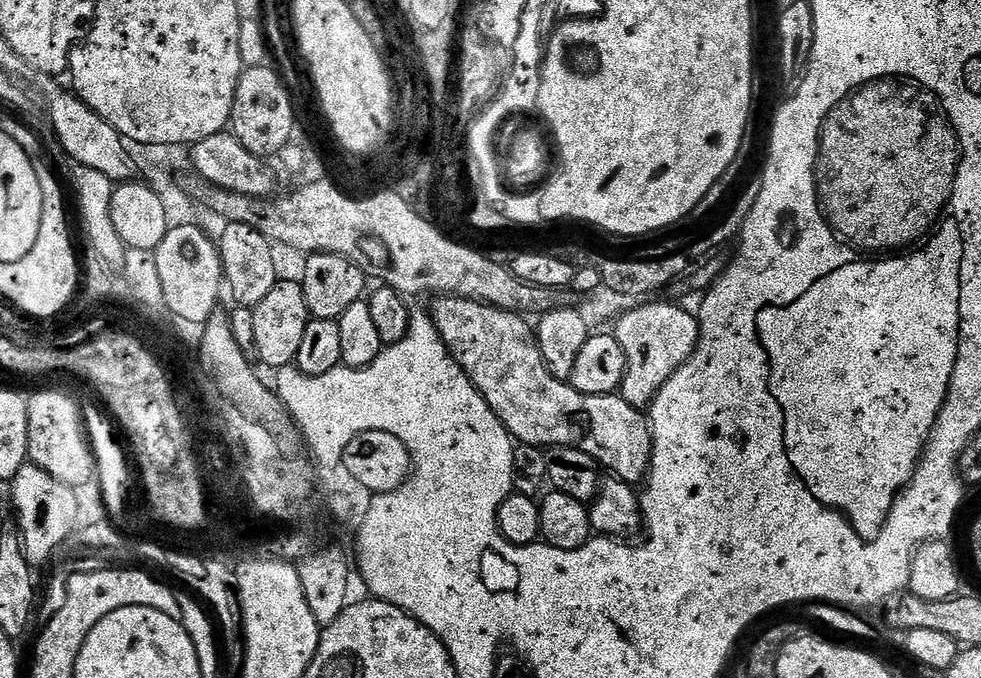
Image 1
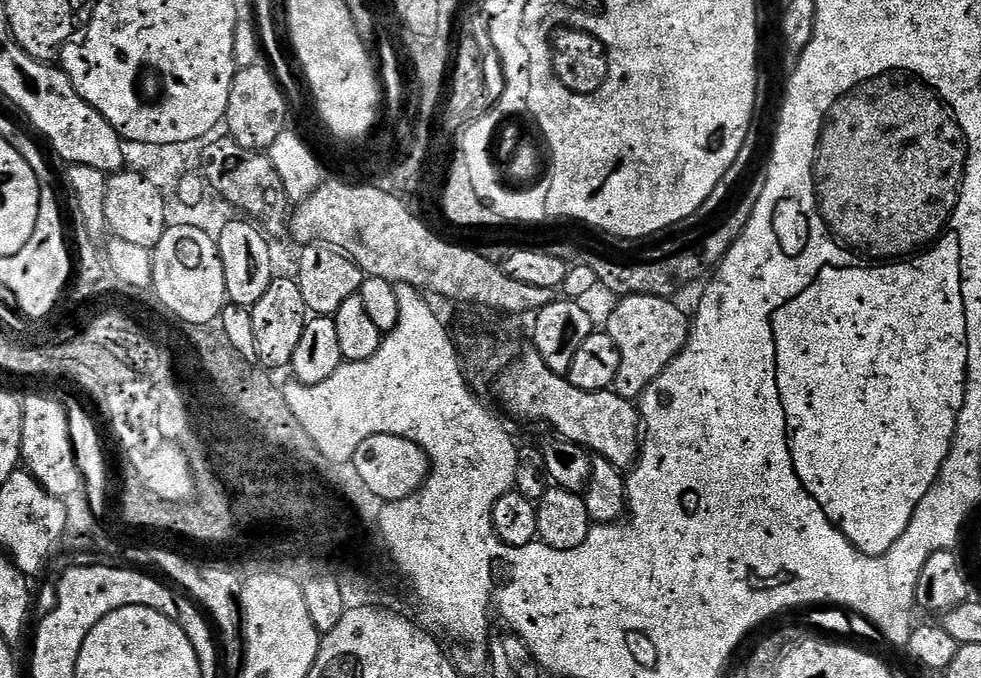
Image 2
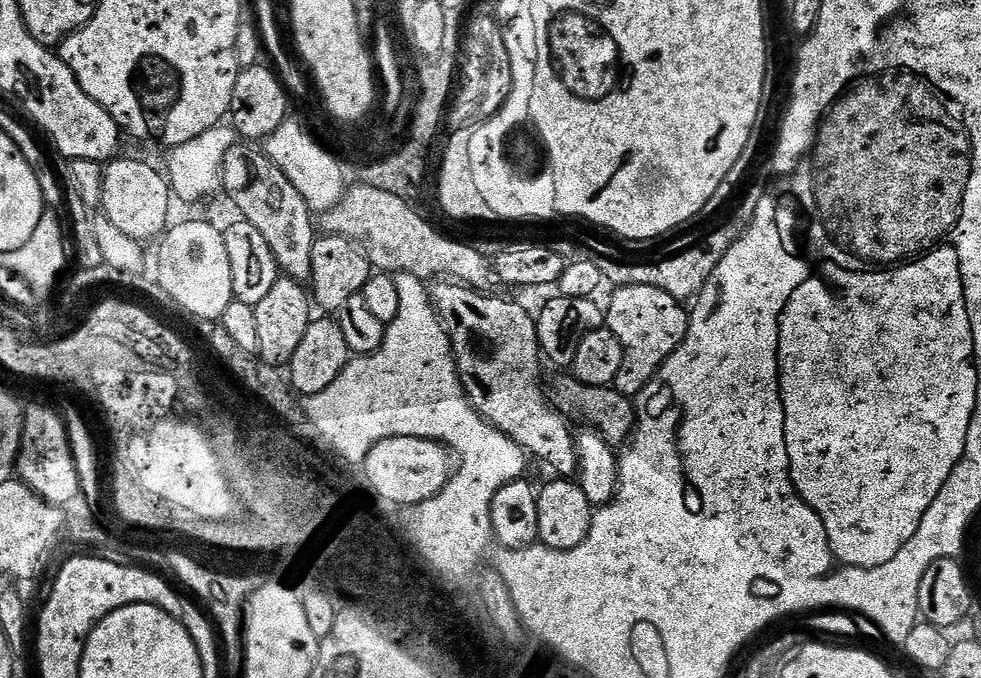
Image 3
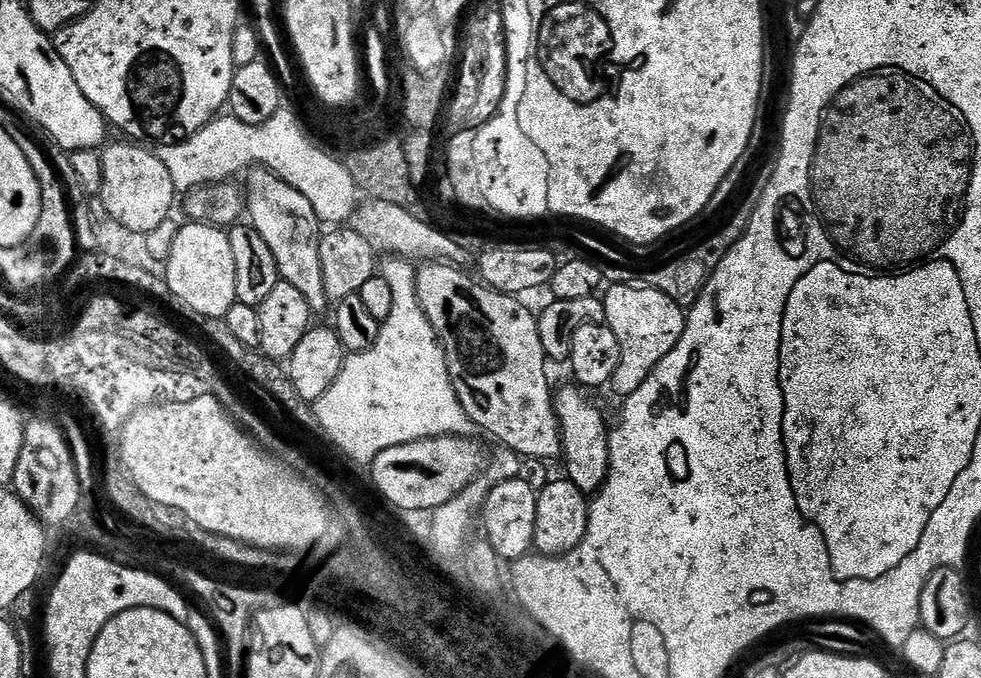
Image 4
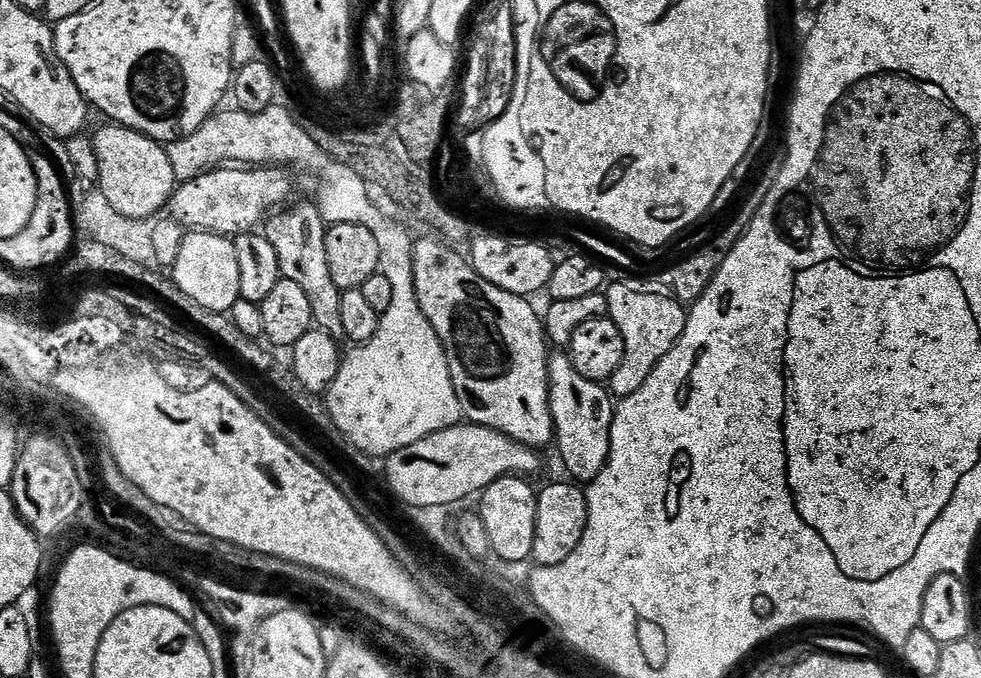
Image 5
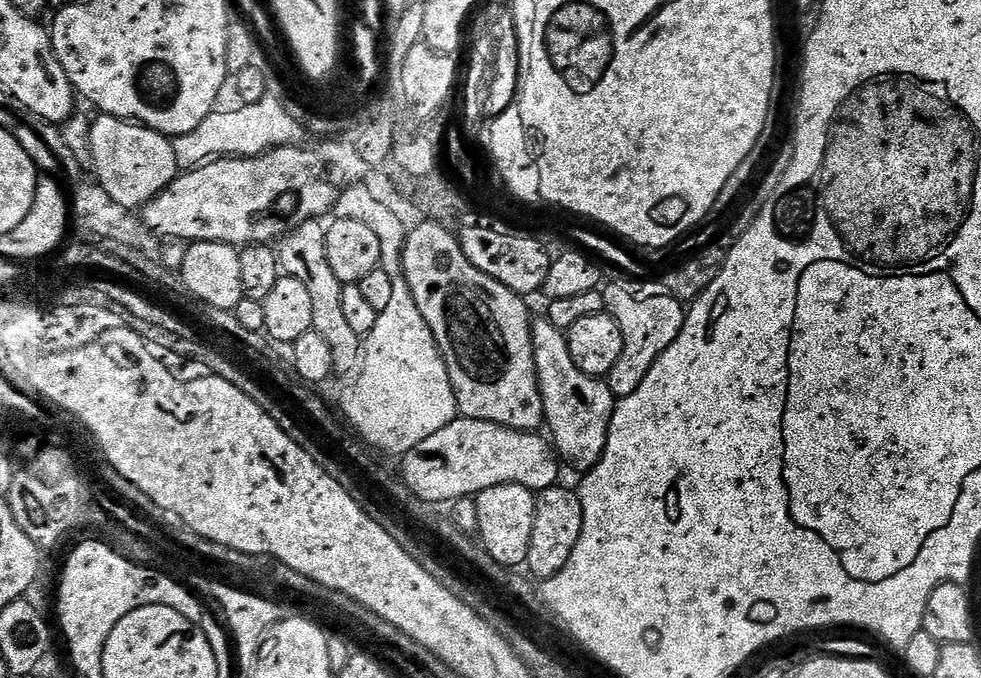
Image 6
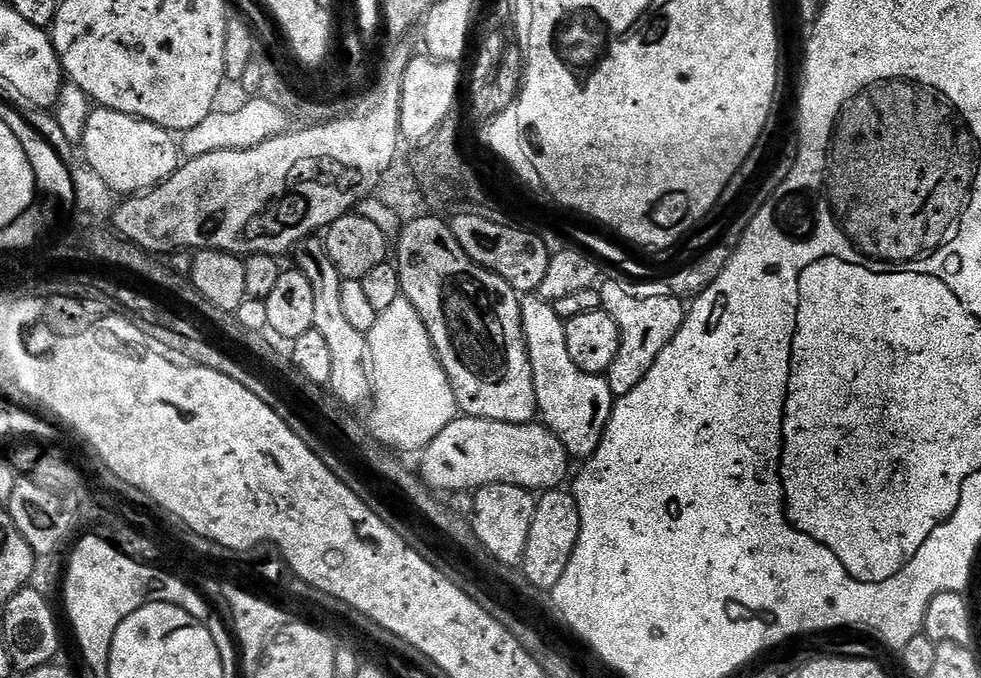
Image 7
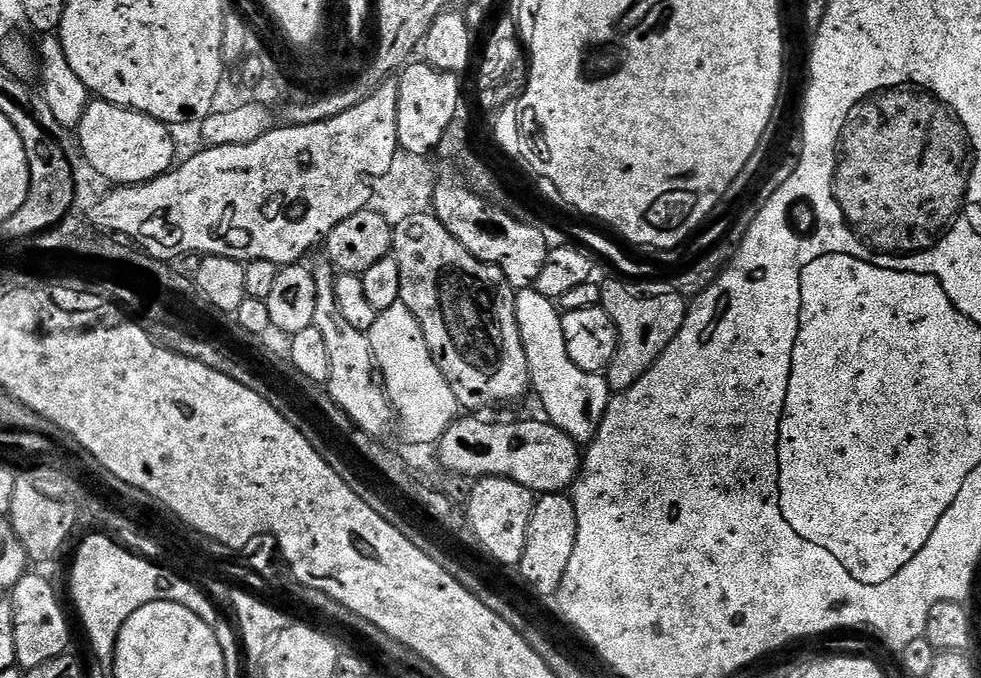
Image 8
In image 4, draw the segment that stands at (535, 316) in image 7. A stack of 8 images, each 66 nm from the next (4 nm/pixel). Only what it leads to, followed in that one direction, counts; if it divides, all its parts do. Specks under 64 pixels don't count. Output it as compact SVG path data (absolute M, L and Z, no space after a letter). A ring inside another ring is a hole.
M579 386L564 388L555 393L556 417L560 423L560 446L566 478L586 494L595 494L606 482L610 462L610 424L604 421L604 412L591 400L589 393Z

